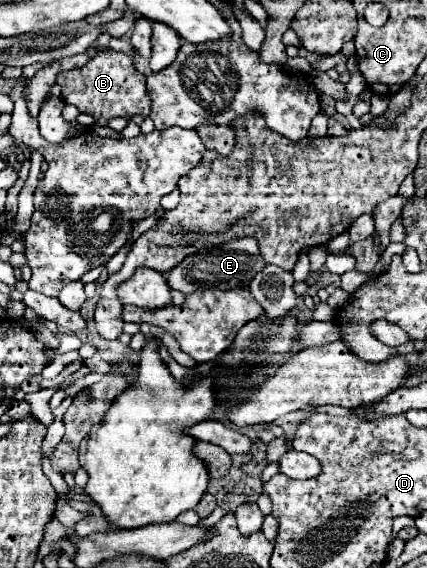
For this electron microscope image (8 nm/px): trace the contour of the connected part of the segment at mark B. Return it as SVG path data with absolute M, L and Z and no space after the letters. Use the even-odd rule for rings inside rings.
M98 49L96 55L80 69L62 71L56 77L56 83L62 87L62 99L68 105L76 105L78 111L88 113L100 121L112 117L132 117L142 115L148 117L152 99L146 87L146 75L142 75L128 53L114 51L114 49Z

